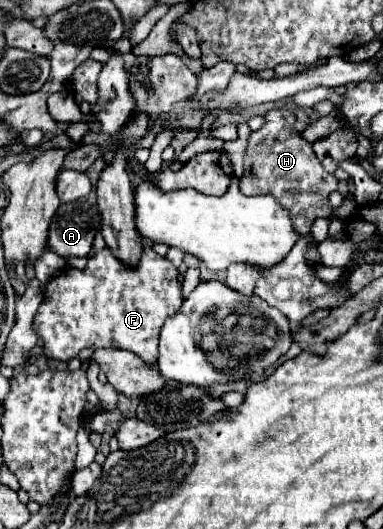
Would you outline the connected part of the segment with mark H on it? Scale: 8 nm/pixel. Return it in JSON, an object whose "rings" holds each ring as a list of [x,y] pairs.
{"rings":[[[274,109],[266,115],[264,127],[250,133],[240,189],[252,189],[250,195],[260,195],[262,189],[266,195],[274,195],[286,209],[292,211],[292,223],[306,235],[306,229],[312,229],[318,217],[334,217],[328,197],[338,191],[338,179],[320,165],[312,145],[294,129],[294,113],[288,109]]]}

